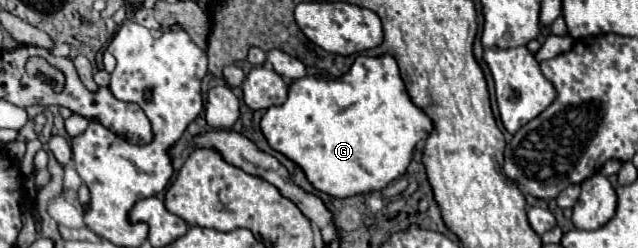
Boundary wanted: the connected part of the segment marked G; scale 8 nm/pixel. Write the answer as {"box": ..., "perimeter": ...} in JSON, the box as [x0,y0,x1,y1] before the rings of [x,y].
{"box":[261,54,433,198],"perimeter":[[[383,54],[383,56],[357,56],[357,60],[353,62],[353,66],[343,76],[339,76],[339,78],[319,78],[319,76],[299,78],[299,80],[295,80],[291,84],[287,102],[281,104],[281,106],[271,106],[265,112],[265,116],[261,118],[261,132],[265,134],[265,138],[273,146],[273,150],[285,154],[289,160],[293,160],[295,164],[299,164],[303,168],[307,180],[315,186],[315,190],[325,192],[325,194],[331,194],[335,198],[347,198],[347,196],[353,196],[353,194],[363,194],[363,192],[371,192],[371,190],[383,190],[395,178],[403,176],[405,170],[407,170],[407,166],[411,164],[413,150],[415,150],[417,142],[419,140],[425,140],[427,134],[431,134],[431,130],[433,130],[431,118],[427,118],[427,114],[423,114],[423,110],[417,108],[413,104],[413,100],[409,98],[409,94],[407,94],[407,90],[403,86],[403,80],[399,76],[399,66],[393,60],[393,56],[389,56],[389,54]]]}

